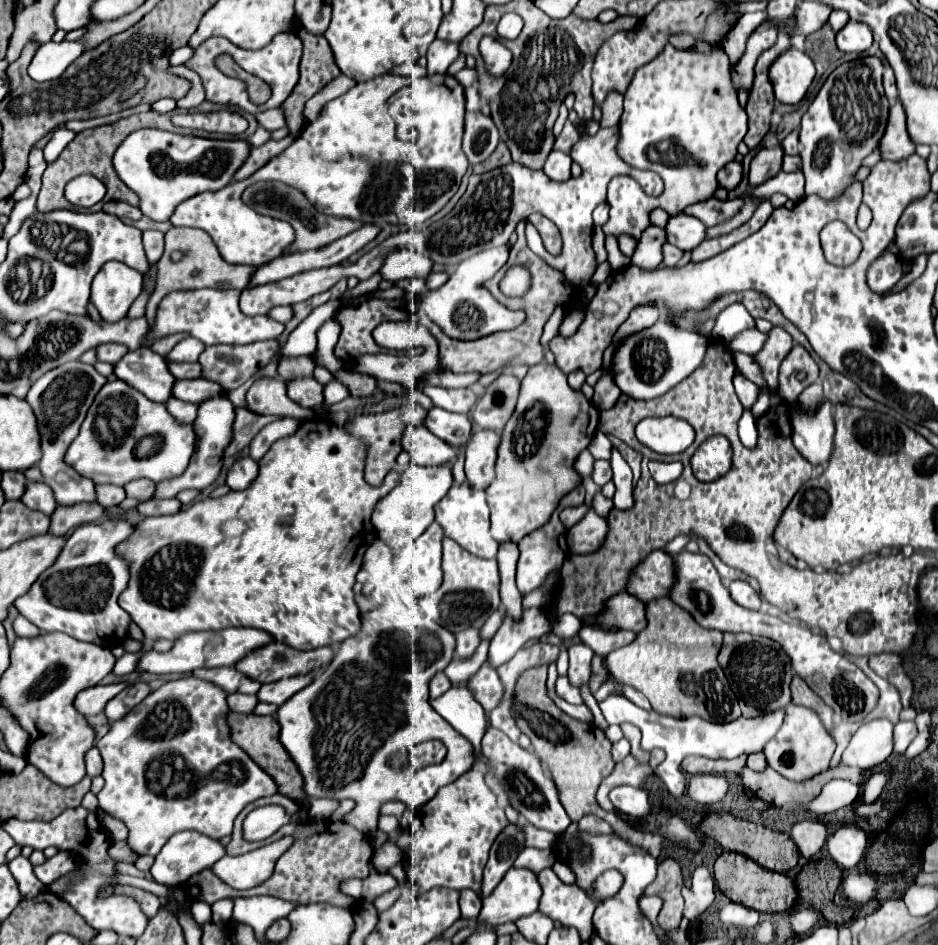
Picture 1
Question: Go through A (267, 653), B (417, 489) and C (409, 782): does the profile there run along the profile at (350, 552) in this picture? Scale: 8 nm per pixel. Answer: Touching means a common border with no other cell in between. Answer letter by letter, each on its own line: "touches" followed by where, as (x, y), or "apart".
A: touches (300, 649)
B: touches (375, 506)
C: touches (352, 635)

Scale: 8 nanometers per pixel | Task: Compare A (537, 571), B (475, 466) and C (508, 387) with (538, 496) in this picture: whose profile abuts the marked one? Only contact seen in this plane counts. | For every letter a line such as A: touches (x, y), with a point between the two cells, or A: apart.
A: touches (535, 528)
B: touches (495, 461)
C: touches (515, 407)

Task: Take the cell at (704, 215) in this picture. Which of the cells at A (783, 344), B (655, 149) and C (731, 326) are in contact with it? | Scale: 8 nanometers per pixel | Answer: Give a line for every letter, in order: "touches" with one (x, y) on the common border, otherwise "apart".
A: apart
B: touches (696, 201)
C: apart

